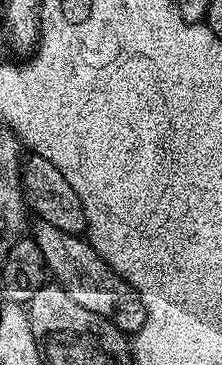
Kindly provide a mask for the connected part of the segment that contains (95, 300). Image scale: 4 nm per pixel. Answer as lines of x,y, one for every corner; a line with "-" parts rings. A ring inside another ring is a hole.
36,221
33,224
30,227
30,237
38,245
38,249
42,249
47,274
63,291
70,293
73,301
78,301
82,309
114,317
116,326
125,333
135,333
142,329
148,319
142,297
138,297
133,287
122,277
118,277
118,273
114,273
114,269
110,269
106,261
102,261
102,257
87,238
57,229
55,225
50,225
50,221

